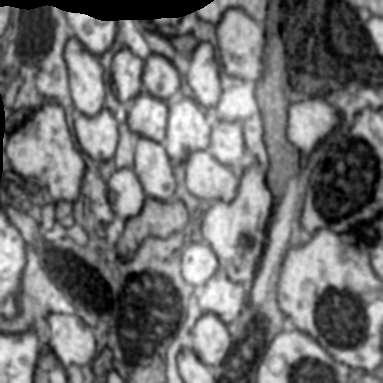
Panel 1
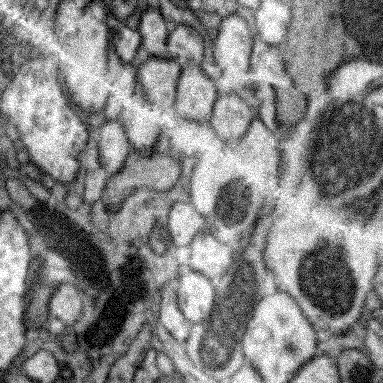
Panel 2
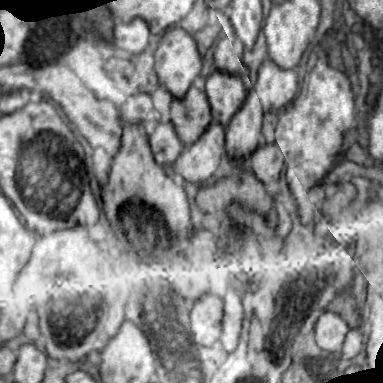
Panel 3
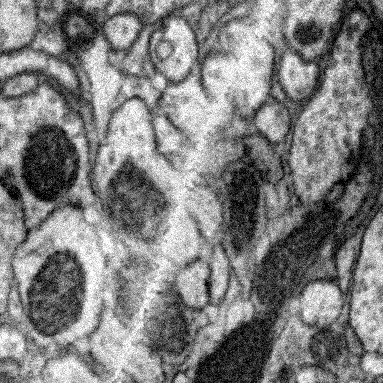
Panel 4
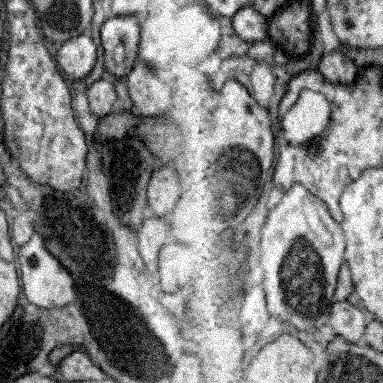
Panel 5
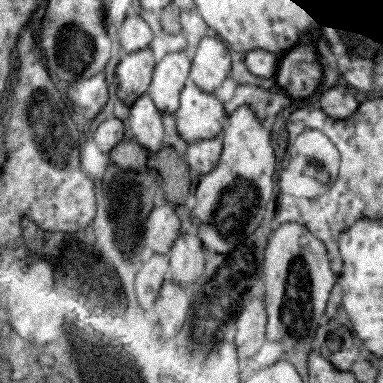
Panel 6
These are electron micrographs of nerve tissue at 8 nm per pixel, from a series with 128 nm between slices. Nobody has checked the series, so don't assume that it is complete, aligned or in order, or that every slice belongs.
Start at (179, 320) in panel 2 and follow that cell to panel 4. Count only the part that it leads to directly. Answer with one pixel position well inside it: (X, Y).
(221, 265)

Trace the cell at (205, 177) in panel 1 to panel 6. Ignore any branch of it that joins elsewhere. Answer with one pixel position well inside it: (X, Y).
(146, 122)

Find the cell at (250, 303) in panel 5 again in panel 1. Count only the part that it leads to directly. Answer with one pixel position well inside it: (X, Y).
(297, 382)

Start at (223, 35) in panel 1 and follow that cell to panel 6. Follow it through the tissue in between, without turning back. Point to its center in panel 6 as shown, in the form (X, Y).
(261, 65)

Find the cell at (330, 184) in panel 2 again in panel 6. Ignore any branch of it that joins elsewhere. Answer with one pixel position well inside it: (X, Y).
(374, 142)

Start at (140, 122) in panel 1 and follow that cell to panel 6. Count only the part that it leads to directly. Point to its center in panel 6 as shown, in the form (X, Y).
(170, 74)

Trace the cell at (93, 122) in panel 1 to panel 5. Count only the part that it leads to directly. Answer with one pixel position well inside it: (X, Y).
(76, 57)

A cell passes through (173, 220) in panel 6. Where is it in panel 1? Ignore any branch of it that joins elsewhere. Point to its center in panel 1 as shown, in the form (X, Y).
(199, 263)

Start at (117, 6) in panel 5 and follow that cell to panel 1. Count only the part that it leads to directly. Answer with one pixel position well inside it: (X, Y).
(159, 77)

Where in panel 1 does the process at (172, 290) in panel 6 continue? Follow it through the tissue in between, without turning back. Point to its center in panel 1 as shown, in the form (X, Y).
(210, 338)

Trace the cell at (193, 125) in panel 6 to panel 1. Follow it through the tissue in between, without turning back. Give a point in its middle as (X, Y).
(187, 131)

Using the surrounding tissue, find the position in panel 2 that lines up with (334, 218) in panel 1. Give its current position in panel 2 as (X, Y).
(332, 197)

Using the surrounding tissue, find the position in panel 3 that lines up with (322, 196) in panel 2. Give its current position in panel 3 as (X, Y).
(74, 226)

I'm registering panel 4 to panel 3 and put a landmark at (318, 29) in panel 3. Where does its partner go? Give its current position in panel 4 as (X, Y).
(342, 24)

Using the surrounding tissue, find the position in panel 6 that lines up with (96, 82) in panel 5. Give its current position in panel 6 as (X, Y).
(103, 128)

